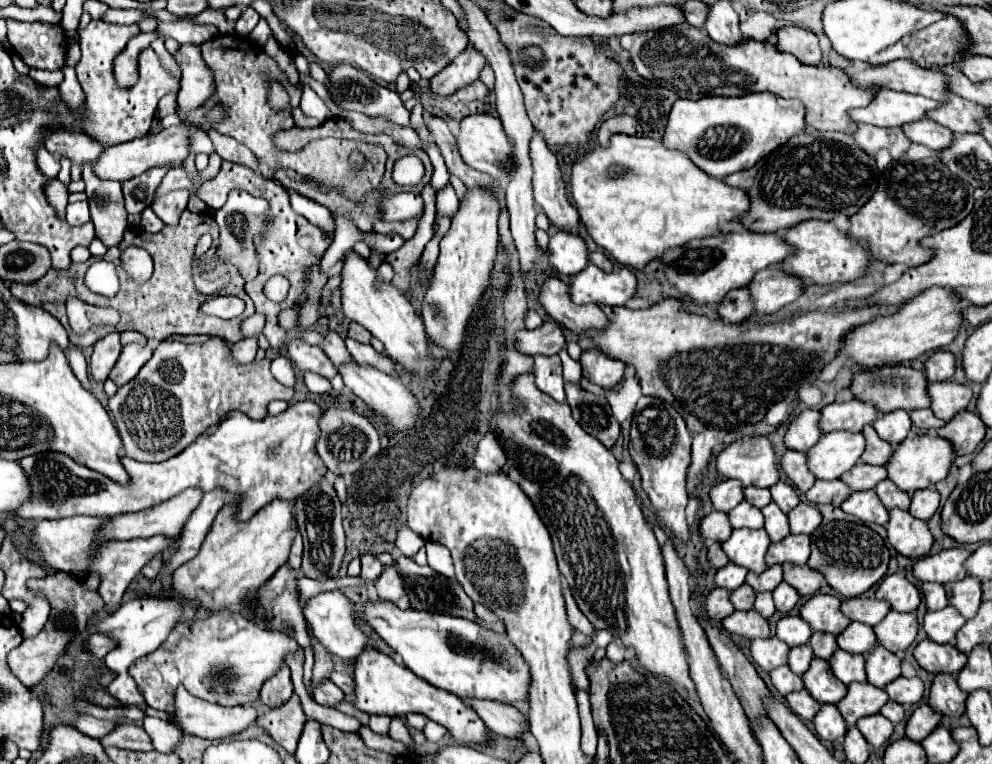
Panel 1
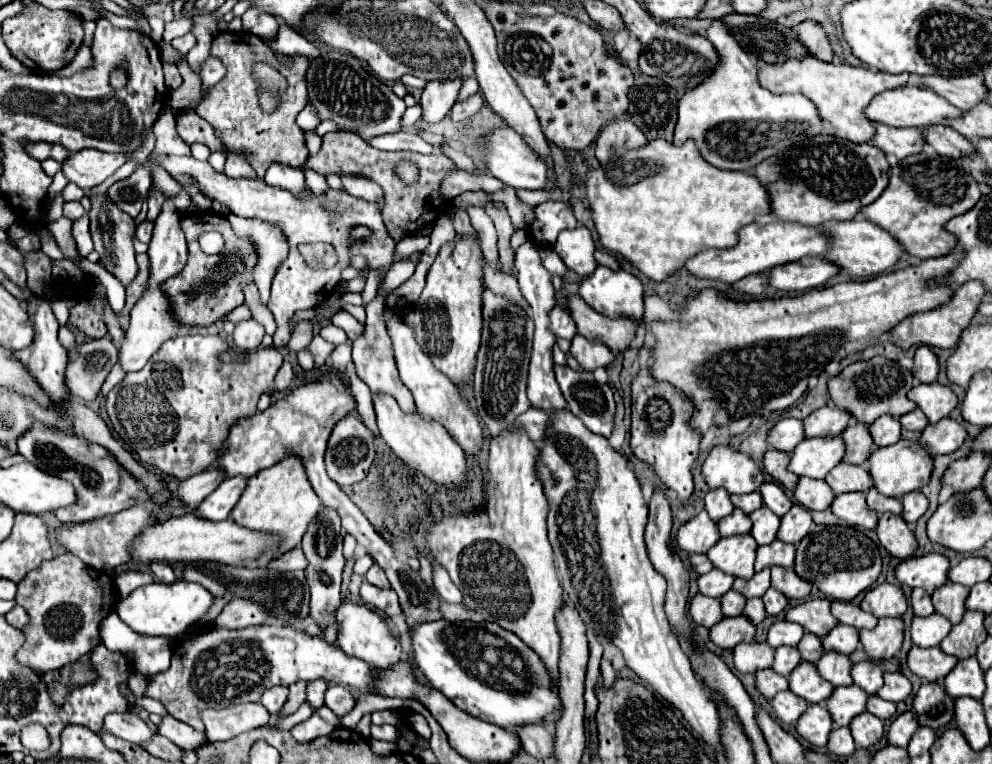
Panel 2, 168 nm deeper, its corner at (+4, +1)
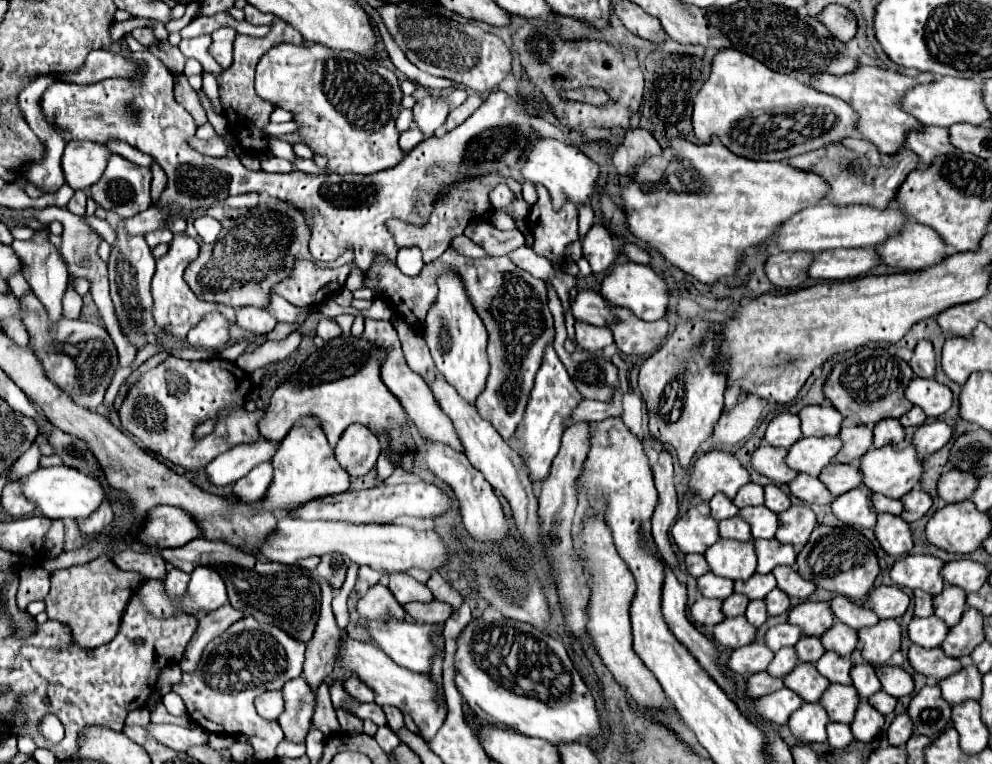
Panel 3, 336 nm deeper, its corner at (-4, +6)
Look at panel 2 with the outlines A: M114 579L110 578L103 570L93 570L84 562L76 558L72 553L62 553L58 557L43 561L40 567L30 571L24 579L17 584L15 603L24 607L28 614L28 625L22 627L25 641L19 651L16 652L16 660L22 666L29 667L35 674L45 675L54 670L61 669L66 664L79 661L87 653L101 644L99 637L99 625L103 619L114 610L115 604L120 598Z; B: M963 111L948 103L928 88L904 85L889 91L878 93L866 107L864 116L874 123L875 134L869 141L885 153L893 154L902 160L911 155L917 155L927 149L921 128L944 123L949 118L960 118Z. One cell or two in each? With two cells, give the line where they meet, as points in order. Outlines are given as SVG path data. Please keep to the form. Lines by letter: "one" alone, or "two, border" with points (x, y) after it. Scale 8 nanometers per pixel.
A: one
B: two, border (874, 123), (882, 122), (890, 126), (920, 128)

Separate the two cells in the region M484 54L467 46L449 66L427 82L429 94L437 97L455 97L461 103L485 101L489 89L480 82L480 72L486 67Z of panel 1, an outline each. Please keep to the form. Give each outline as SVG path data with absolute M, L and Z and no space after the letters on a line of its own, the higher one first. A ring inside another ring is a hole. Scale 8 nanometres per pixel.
M472 45L467 46L464 53L427 82L429 94L441 98L453 97L461 88L476 83L486 65L484 54Z
M480 80L470 84L467 87L461 88L461 91L456 92L455 99L461 103L471 103L472 101L485 101L489 93L489 89Z

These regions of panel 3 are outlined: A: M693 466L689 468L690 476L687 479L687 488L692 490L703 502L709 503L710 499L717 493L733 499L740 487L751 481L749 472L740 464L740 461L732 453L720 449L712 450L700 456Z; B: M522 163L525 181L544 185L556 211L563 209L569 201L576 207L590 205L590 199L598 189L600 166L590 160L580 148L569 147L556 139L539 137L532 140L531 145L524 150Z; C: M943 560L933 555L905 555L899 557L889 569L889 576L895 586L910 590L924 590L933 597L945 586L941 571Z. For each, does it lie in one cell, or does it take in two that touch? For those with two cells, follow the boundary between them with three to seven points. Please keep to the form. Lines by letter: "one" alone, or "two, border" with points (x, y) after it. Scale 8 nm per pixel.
A: one
B: one
C: one

